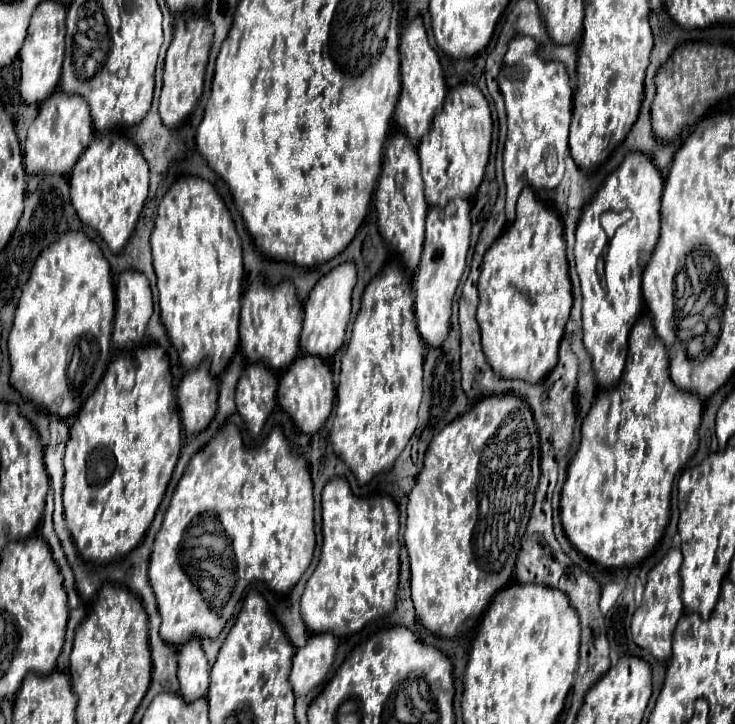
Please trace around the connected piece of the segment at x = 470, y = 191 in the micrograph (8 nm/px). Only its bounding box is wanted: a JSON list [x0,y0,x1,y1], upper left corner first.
[419,83,491,205]

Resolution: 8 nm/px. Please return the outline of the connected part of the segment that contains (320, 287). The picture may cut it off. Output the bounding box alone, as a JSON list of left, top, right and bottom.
[301,261,357,359]

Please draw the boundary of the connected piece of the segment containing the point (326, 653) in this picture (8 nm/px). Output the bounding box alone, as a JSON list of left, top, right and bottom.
[289,633,337,695]

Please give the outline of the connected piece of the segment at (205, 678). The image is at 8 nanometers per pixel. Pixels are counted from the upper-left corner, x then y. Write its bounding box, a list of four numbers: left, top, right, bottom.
[177,637,209,701]

